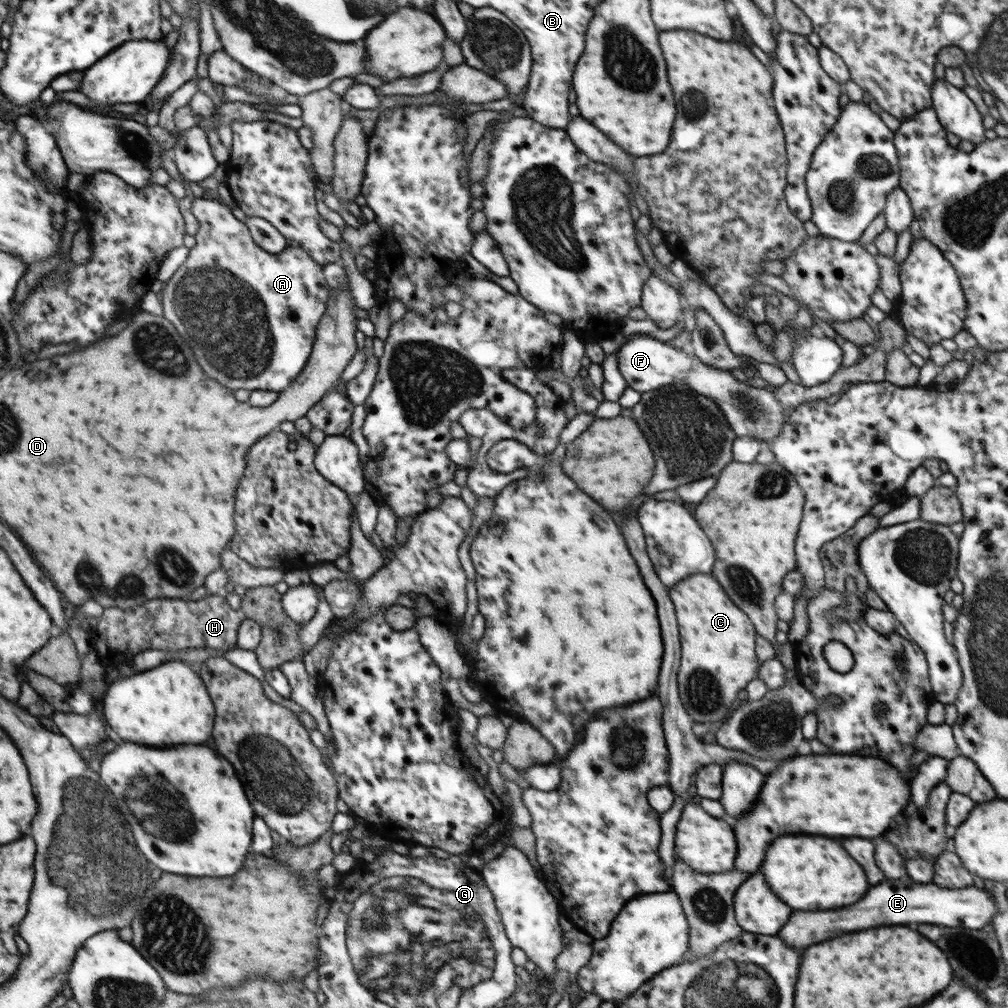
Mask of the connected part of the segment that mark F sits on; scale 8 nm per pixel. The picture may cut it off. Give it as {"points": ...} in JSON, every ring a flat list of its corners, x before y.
{"points":[[640,336,626,340,617,350,618,367,627,386,638,392,650,392,662,386,686,386,695,394,702,394,708,401,714,402,726,422,734,430,736,437,756,438,762,442,773,441,780,430,788,422,790,411,776,398,775,394,766,387,752,386,734,377,730,371,720,370,702,362,695,354,684,349,678,349,648,336]]}

